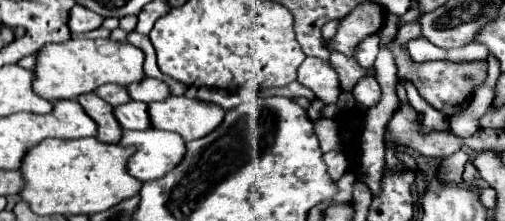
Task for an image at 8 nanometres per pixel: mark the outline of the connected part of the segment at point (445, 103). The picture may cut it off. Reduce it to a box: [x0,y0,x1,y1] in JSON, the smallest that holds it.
[388,23,488,115]

